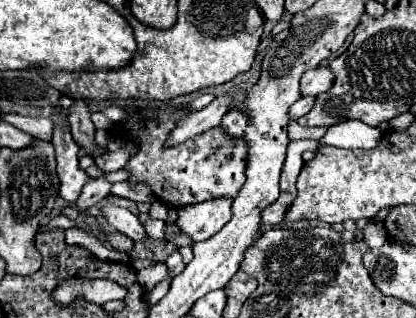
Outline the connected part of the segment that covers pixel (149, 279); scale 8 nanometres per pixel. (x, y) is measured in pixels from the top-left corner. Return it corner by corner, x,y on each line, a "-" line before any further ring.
157,263
155,267
141,269
141,271
137,271
137,277
139,277
139,283
143,285
143,291
151,291
161,279
167,277
167,265

